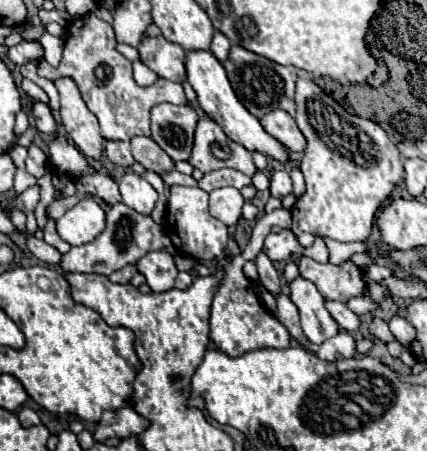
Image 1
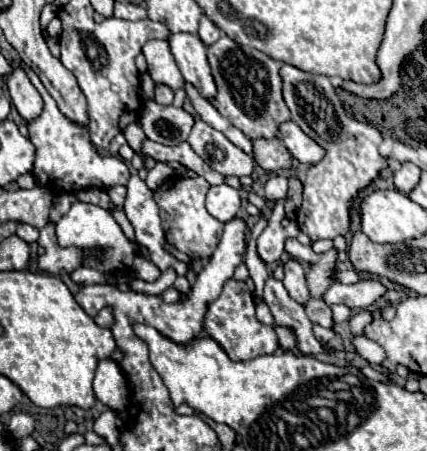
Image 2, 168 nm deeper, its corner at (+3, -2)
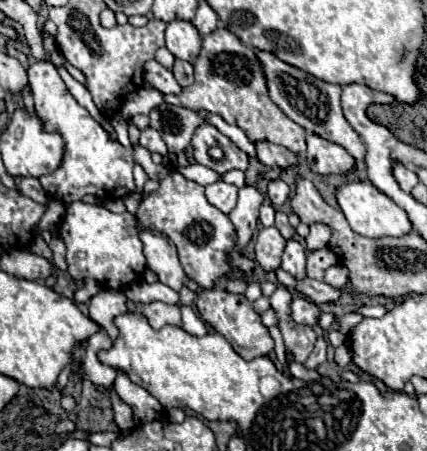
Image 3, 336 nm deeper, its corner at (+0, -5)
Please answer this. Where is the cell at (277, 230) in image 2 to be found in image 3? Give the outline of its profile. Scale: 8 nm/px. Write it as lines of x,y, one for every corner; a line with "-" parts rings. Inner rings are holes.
275,226
263,228
259,232
255,242
255,260
265,272
273,272
279,266
281,254
285,250
285,242
287,240
281,236
281,232

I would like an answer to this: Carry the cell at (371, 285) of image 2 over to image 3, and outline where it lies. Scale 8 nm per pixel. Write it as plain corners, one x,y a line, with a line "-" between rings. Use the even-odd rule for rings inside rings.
277,268
275,270
275,276
277,276
277,282
283,284
285,288
289,290
295,290
299,294
303,294
307,300
315,302
315,304
323,304
323,302
335,302
339,298
339,290
331,288
329,284
325,282
319,282
319,280
311,280
311,278
295,278
291,274
287,274
283,268

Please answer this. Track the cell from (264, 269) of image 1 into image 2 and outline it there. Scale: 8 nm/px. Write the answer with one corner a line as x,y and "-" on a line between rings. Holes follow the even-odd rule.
268,277
264,283
264,301
270,307
274,321
278,325
286,325
292,327
296,333
296,341
298,341
298,349
304,355
320,355
320,353
332,353
330,347
322,345
320,341
316,341
316,337
312,335
312,323
308,319
308,315
304,313
304,309
288,297
288,291
284,289
282,281

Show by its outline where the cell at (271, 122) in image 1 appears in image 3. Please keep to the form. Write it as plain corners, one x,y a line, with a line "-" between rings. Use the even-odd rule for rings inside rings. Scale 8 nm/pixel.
307,134
307,162
317,174
351,174
355,160
339,144

